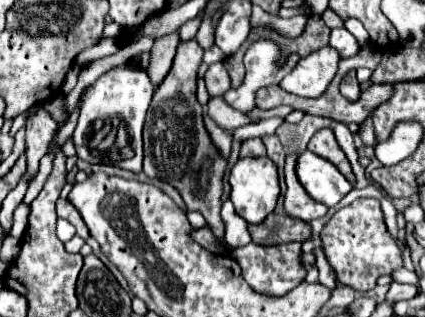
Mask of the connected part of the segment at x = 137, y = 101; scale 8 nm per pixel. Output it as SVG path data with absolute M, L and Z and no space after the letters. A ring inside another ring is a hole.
M119 65L105 75L101 75L85 93L83 93L83 105L81 105L81 115L79 123L73 131L73 141L77 149L77 157L89 163L109 163L117 165L121 169L139 173L141 171L141 161L143 161L143 143L141 143L141 131L145 123L145 113L149 109L151 97L153 97L155 85L151 83L147 71L135 71L127 65ZM95 121L119 121L117 127L117 137L115 139L103 139L107 141L105 147L95 145L91 147L91 137L95 131Z

